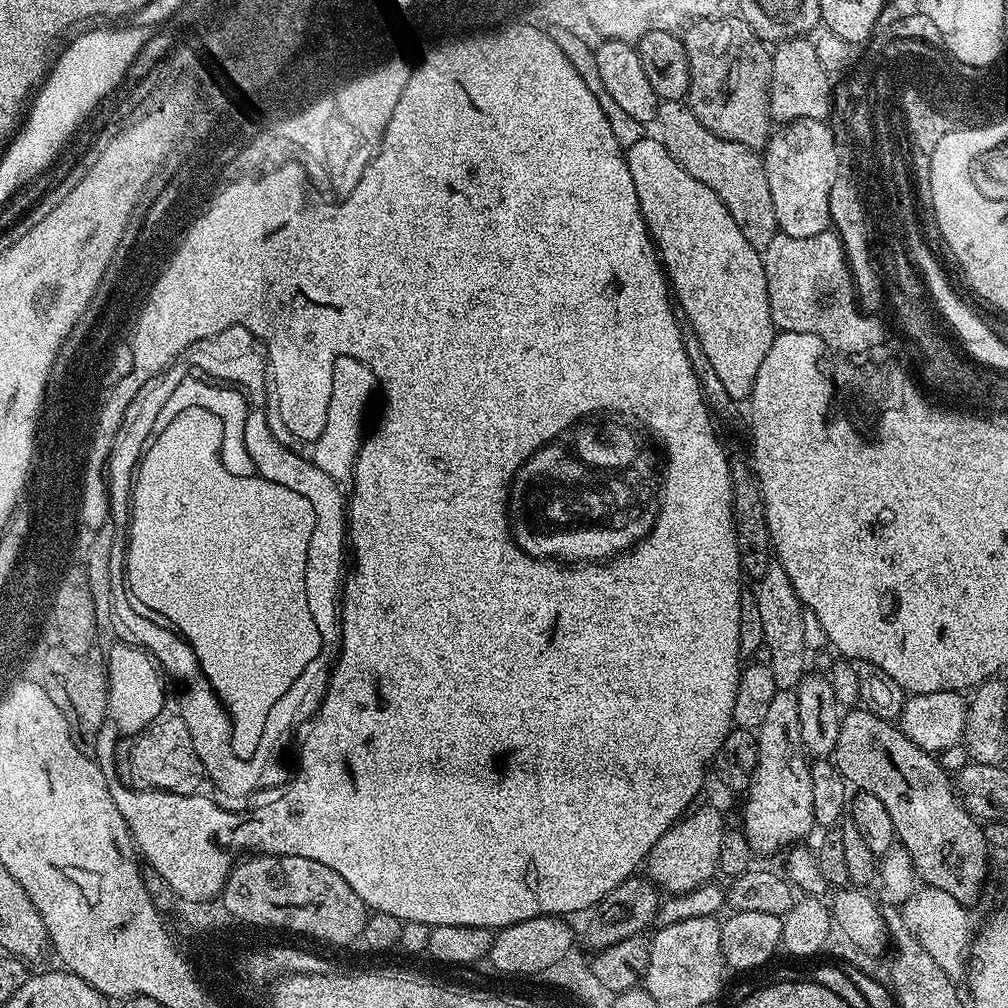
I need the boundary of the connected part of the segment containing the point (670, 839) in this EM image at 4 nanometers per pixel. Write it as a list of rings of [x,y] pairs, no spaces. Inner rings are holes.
[[[699,808],[689,811],[672,824],[670,830],[666,830],[666,834],[662,834],[662,838],[658,838],[650,850],[646,861],[646,876],[661,893],[690,892],[709,883],[717,875],[718,853],[722,851],[726,825],[718,809]]]

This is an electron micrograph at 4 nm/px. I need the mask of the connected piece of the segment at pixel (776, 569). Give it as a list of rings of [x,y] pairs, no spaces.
[[[773,560],[755,580],[757,582],[754,586],[754,600],[762,636],[768,648],[768,665],[774,676],[777,691],[791,691],[800,683],[806,672],[806,632],[802,616],[804,606],[779,561]]]

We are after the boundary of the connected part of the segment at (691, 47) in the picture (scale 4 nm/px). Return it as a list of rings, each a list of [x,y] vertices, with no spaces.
[[[739,15],[718,18],[717,20],[693,20],[683,29],[682,39],[686,58],[690,62],[690,86],[686,103],[694,118],[706,126],[718,138],[738,142],[747,148],[763,149],[769,136],[774,132],[774,121],[768,95],[772,77],[772,53],[769,45],[759,40],[750,26]]]

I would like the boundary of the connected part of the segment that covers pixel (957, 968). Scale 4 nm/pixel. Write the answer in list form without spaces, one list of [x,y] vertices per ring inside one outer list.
[[[923,885],[916,890],[909,908],[908,920],[911,925],[916,926],[919,944],[930,954],[930,958],[946,971],[948,977],[957,982],[961,981],[967,973],[967,961],[974,939],[973,917],[965,914],[961,904],[950,894],[928,885]]]

